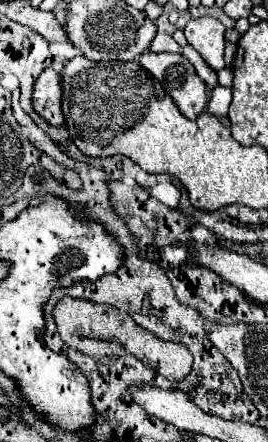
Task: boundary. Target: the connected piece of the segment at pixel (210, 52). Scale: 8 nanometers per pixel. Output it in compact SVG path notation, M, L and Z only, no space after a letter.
M195 18L185 26L187 42L203 56L203 60L213 68L225 68L225 26L215 18Z

